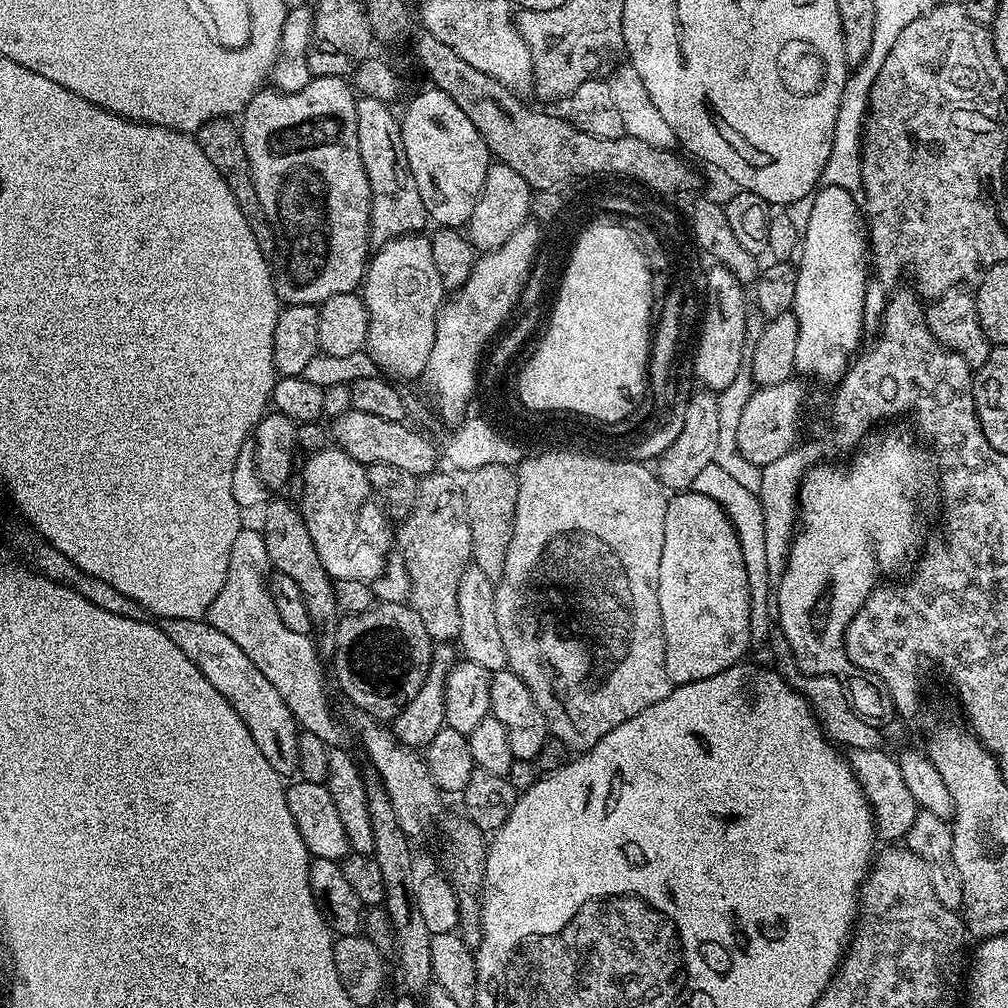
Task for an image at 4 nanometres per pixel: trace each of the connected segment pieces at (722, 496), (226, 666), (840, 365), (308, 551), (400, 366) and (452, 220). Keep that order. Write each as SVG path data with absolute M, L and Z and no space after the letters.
M715 462L706 466L706 470L701 470L698 478L694 478L691 491L706 494L706 498L714 498L714 502L718 502L718 506L722 506L722 510L730 518L738 534L738 546L742 550L742 562L746 566L746 586L750 590L750 618L753 622L758 622L759 635L760 632L764 636L770 635L774 632L774 610L770 606L774 588L770 584L766 568L765 519L757 493L746 490L727 470L722 470L722 466Z
M207 619L174 620L167 625L166 631L174 646L178 646L178 650L182 650L186 658L190 658L194 666L198 666L198 670L202 670L202 674L214 686L216 695L226 698L226 702L234 706L238 718L246 722L250 738L258 742L258 750L262 750L266 762L270 762L270 766L278 770L281 778L288 778L295 772L297 775L301 771L302 732L290 706L286 706L282 694L274 690L274 685L266 679L266 674L262 674L262 670L258 670L258 666L254 666L254 662L246 658L246 653L236 643L230 642L230 638L222 634L222 630L208 623Z
M823 185L812 197L810 218L802 239L804 241L800 244L800 264L796 268L797 286L794 287L790 311L796 317L798 326L794 353L795 371L817 376L820 380L838 382L846 374L850 361L861 347L860 336L865 335L862 302L866 298L866 286L870 279L870 241L861 201L842 186Z
M281 498L274 499L268 512L267 550L275 571L291 577L298 585L303 595L304 604L308 610L309 621L318 625L322 640L318 642L318 650L323 657L331 657L335 653L335 626L340 620L340 611L336 604L335 585L321 564L317 550L314 549L313 539L310 538L305 520L299 509Z
M413 234L410 236L400 236L397 240L389 240L386 244L379 245L380 252L371 257L368 262L368 267L364 273L364 282L362 285L362 295L364 298L364 305L368 311L368 343L366 345L367 355L372 355L372 360L385 373L396 376L416 376L425 371L428 366L428 359L430 358L430 350L434 350L434 330L436 329L436 315L440 313L441 307L446 299L446 289L442 286L442 282L438 278L438 270L434 270L434 254L430 254L430 239L424 234Z
M428 86L408 104L404 116L400 120L402 146L406 150L406 162L410 166L410 174L414 174L414 186L418 186L418 194L422 197L422 206L426 210L428 220L441 228L463 229L468 223L470 214L474 214L474 206L482 194L482 186L486 182L490 153L482 134L474 130L474 122L454 106L454 98L442 94L442 90Z

